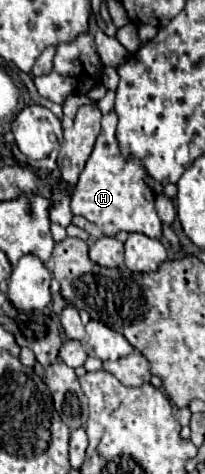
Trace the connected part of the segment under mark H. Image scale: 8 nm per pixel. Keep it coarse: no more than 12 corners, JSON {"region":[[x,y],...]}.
{"region":[[102,132],[72,194],[72,214],[104,236],[160,238],[140,158]]}

